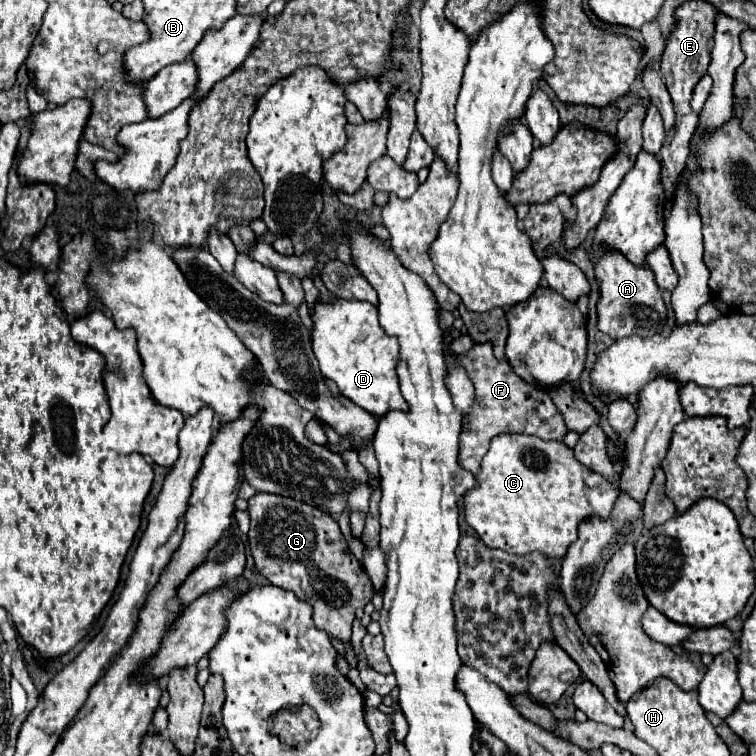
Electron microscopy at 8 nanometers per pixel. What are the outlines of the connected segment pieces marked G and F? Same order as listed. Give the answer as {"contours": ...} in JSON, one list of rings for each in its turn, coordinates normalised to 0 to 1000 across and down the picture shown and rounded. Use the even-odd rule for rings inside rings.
{"contours":[[[[337,653],[329,661],[329,683],[329,725],[337,738],[340,757],[358,772],[385,780],[396,794],[406,796],[414,804],[417,828],[454,849],[462,881],[472,884],[462,849],[464,828],[470,810],[483,804],[483,799],[493,791],[493,772],[462,728],[448,693],[417,669],[366,653]]],[[[628,455],[618,468],[607,471],[620,500],[628,508],[628,537],[626,545],[612,558],[612,571],[607,579],[607,608],[610,616],[626,627],[636,624],[636,608],[647,593],[647,585],[668,571],[694,571],[708,569],[708,577],[721,582],[745,582],[750,563],[729,532],[726,521],[705,508],[697,508],[679,492],[671,479],[663,479],[652,471],[649,455]]]]}

